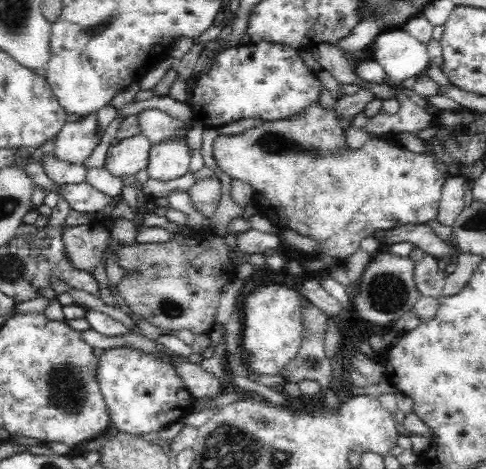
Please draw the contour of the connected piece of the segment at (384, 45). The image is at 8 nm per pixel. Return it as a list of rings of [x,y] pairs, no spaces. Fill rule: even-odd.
[[[403,28],[381,32],[369,48],[372,58],[383,66],[393,85],[420,76],[431,62],[427,46]]]

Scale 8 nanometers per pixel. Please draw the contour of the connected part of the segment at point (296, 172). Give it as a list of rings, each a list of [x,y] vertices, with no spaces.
[[[310,103],[310,106],[307,106],[306,110],[302,111],[302,114],[294,115],[292,118],[282,119],[278,122],[262,123],[260,126],[244,130],[242,133],[234,136],[218,136],[212,146],[213,158],[218,168],[228,174],[228,176],[231,176],[232,179],[235,178],[236,180],[242,180],[242,182],[248,182],[248,184],[256,188],[258,212],[266,216],[277,230],[284,231],[290,229],[302,236],[315,238],[319,242],[319,249],[312,256],[328,254],[328,256],[333,256],[339,261],[344,261],[360,247],[360,242],[364,238],[370,236],[376,230],[389,230],[390,228],[404,226],[404,224],[425,224],[430,220],[435,220],[439,210],[441,187],[445,182],[443,173],[436,167],[433,158],[426,156],[426,154],[415,154],[414,152],[404,150],[404,148],[391,141],[393,138],[390,135],[372,135],[370,140],[360,150],[349,150],[346,147],[345,133],[345,126],[339,122],[334,109],[322,110],[320,104]]]

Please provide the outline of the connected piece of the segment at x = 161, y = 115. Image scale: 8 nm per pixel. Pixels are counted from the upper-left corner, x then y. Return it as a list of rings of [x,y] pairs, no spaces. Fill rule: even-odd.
[[[144,110],[140,112],[140,129],[151,145],[160,144],[166,140],[183,140],[187,143],[191,124],[172,118],[162,110]]]

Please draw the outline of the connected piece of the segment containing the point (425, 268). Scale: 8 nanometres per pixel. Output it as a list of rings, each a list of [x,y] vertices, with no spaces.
[[[424,255],[420,262],[415,263],[412,275],[414,275],[414,286],[418,289],[420,296],[439,300],[442,298],[446,275],[445,271],[438,267],[436,257]]]

